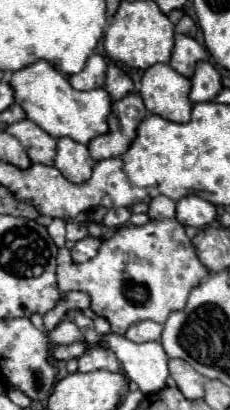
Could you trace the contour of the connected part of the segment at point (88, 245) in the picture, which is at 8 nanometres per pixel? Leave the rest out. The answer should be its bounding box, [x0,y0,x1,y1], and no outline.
[70,238,100,262]

